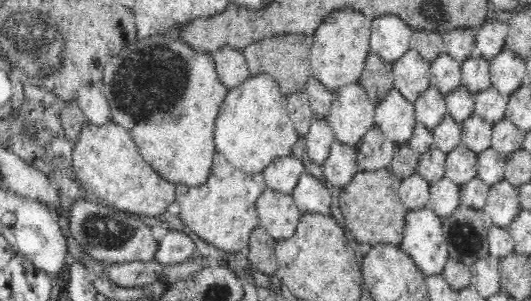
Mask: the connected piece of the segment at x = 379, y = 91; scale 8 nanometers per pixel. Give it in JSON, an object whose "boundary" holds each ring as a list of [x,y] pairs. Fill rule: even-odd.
{"boundary":[[[369,53],[359,82],[368,88],[374,100],[382,100],[393,88],[392,63],[386,62],[380,55]]]}

